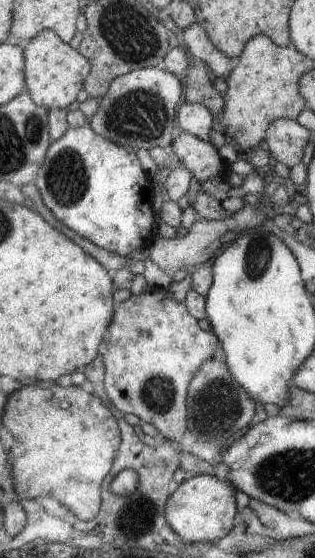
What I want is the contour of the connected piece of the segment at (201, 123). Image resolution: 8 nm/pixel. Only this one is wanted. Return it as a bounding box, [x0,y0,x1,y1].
[176,103,212,144]

